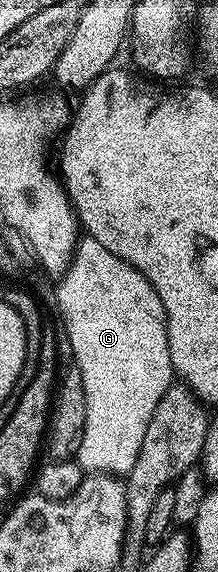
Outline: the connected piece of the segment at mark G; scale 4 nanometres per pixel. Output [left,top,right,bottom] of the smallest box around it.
[55,237,173,477]

